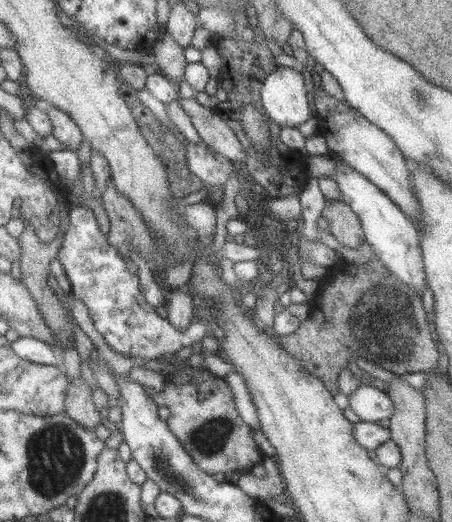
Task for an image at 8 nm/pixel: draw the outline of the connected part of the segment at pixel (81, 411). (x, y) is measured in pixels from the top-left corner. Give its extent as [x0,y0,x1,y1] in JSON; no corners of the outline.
[65,377,102,431]

